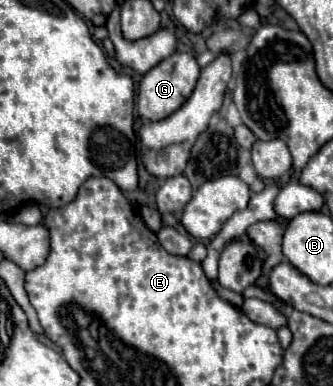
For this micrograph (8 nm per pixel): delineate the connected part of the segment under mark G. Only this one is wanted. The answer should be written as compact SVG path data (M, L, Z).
M173 53L165 61L157 63L139 81L137 111L140 118L144 121L161 121L161 119L169 117L191 95L197 79L199 79L199 65L195 61L195 57L189 55L189 53Z

